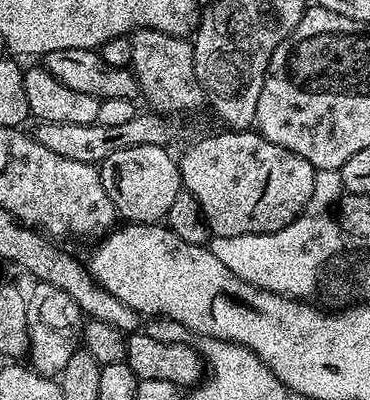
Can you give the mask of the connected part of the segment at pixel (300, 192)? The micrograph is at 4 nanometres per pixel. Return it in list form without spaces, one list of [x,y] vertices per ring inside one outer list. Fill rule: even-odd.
[[[258,131],[222,132],[193,142],[184,151],[183,157],[178,158],[183,189],[197,199],[208,230],[216,237],[228,237],[261,235],[289,227],[289,223],[303,214],[309,199],[313,199],[313,179],[317,171],[309,159],[301,159],[301,155],[293,155],[293,151],[277,143],[269,143],[269,139],[265,139]]]

